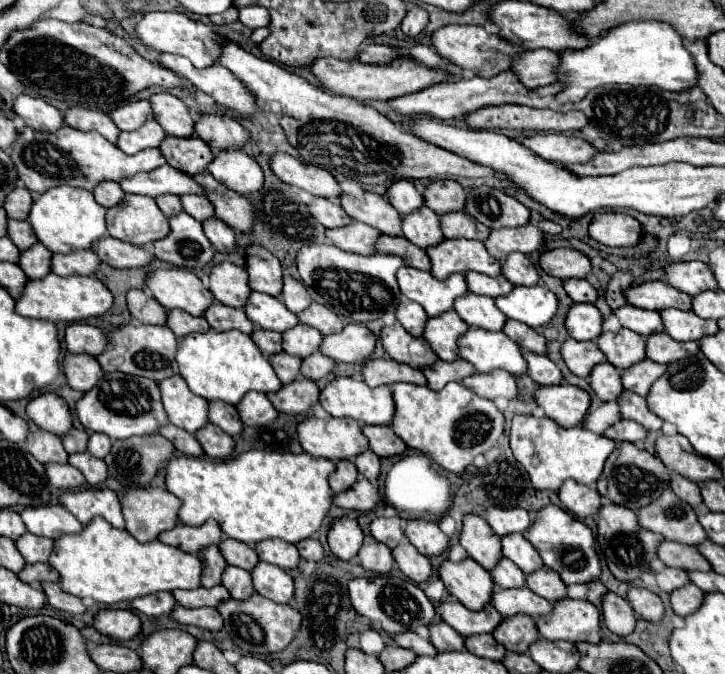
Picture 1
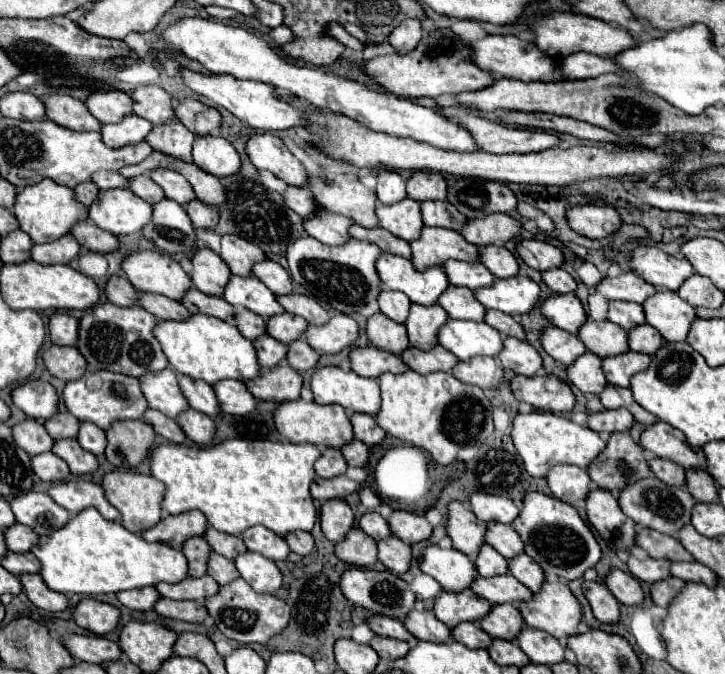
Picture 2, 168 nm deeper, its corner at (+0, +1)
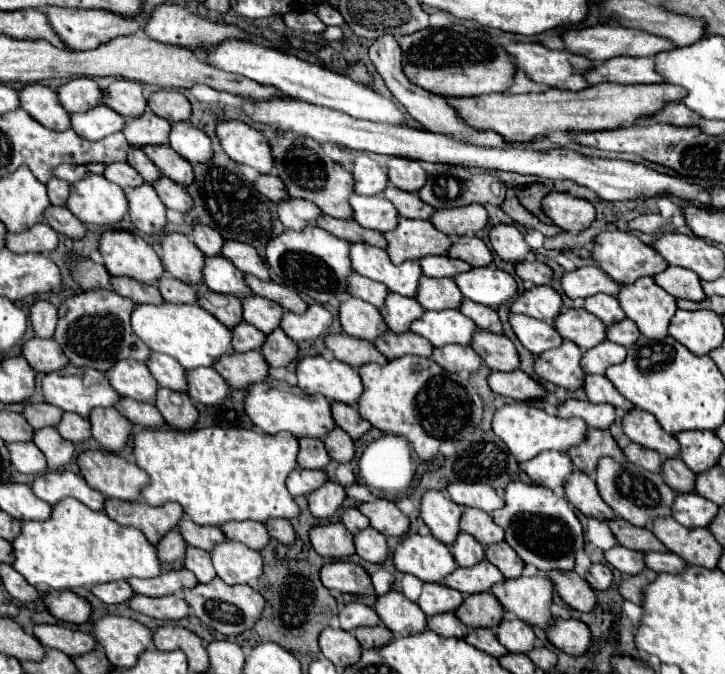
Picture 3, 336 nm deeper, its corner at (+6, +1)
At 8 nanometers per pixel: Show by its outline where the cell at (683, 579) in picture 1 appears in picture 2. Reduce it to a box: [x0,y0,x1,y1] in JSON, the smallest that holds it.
[627,556,671,584]

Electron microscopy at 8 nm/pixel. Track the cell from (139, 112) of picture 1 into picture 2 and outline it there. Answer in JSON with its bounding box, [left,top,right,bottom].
[85,90,131,122]

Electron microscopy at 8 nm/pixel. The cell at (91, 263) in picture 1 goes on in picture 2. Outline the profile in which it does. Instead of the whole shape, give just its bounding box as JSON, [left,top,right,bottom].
[31,234,81,264]

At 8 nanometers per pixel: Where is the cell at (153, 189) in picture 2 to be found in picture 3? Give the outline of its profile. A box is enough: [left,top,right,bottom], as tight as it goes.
[103,162,145,188]

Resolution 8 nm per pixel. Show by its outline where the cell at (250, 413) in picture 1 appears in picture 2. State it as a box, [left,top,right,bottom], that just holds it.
[213,380,255,416]

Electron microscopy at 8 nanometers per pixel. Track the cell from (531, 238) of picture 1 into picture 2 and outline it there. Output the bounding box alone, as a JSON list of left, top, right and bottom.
[461,214,521,248]

